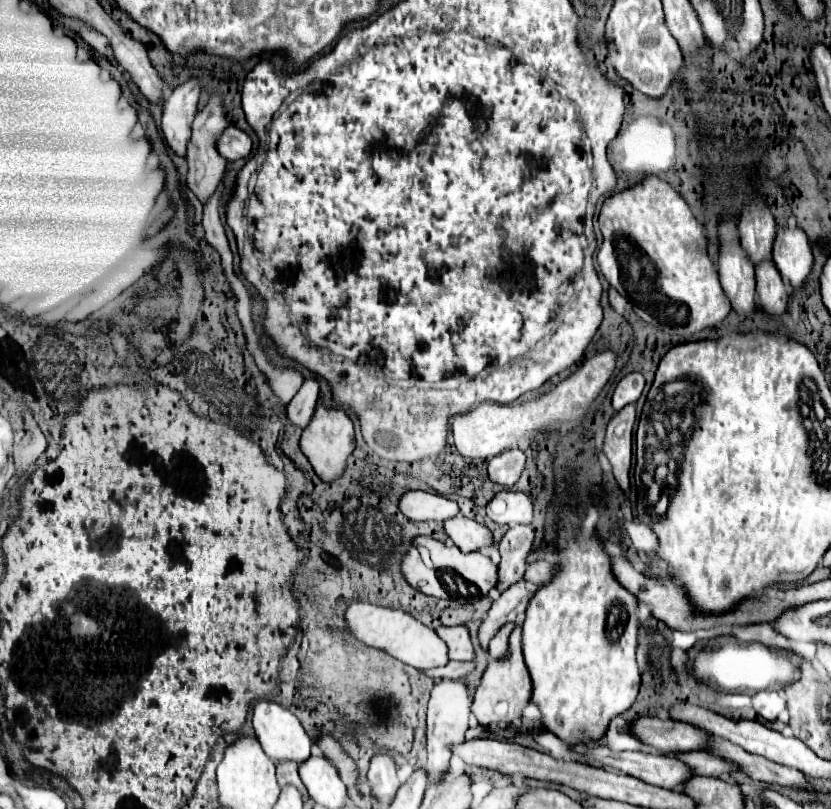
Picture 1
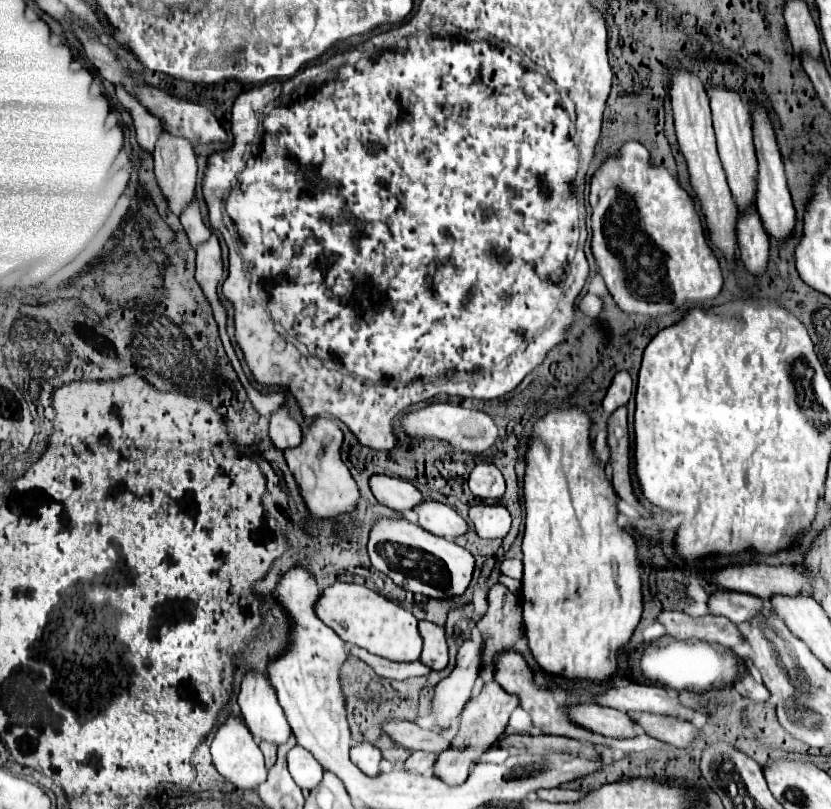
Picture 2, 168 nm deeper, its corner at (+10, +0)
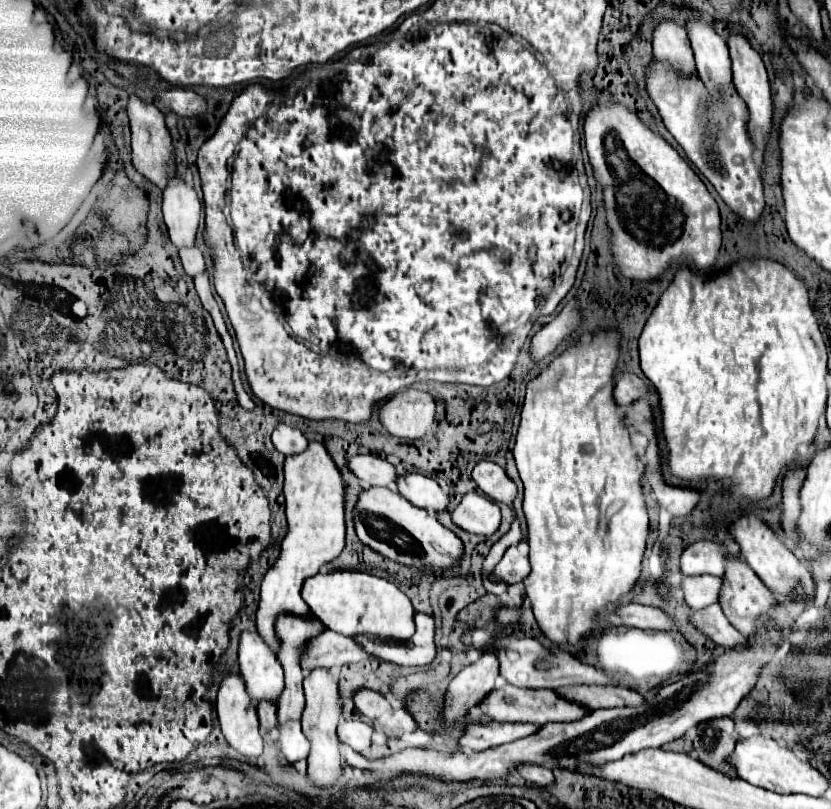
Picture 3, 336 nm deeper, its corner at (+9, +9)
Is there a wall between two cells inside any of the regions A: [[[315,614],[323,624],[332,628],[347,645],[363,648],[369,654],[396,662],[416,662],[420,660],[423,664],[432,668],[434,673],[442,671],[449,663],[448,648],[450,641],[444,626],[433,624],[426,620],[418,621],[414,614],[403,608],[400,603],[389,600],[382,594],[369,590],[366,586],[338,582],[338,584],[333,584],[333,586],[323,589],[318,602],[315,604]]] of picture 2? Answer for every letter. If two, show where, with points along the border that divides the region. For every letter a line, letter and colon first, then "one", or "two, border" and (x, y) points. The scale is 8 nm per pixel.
A: two, border (419, 621), (419, 634), (422, 638), (419, 659)

